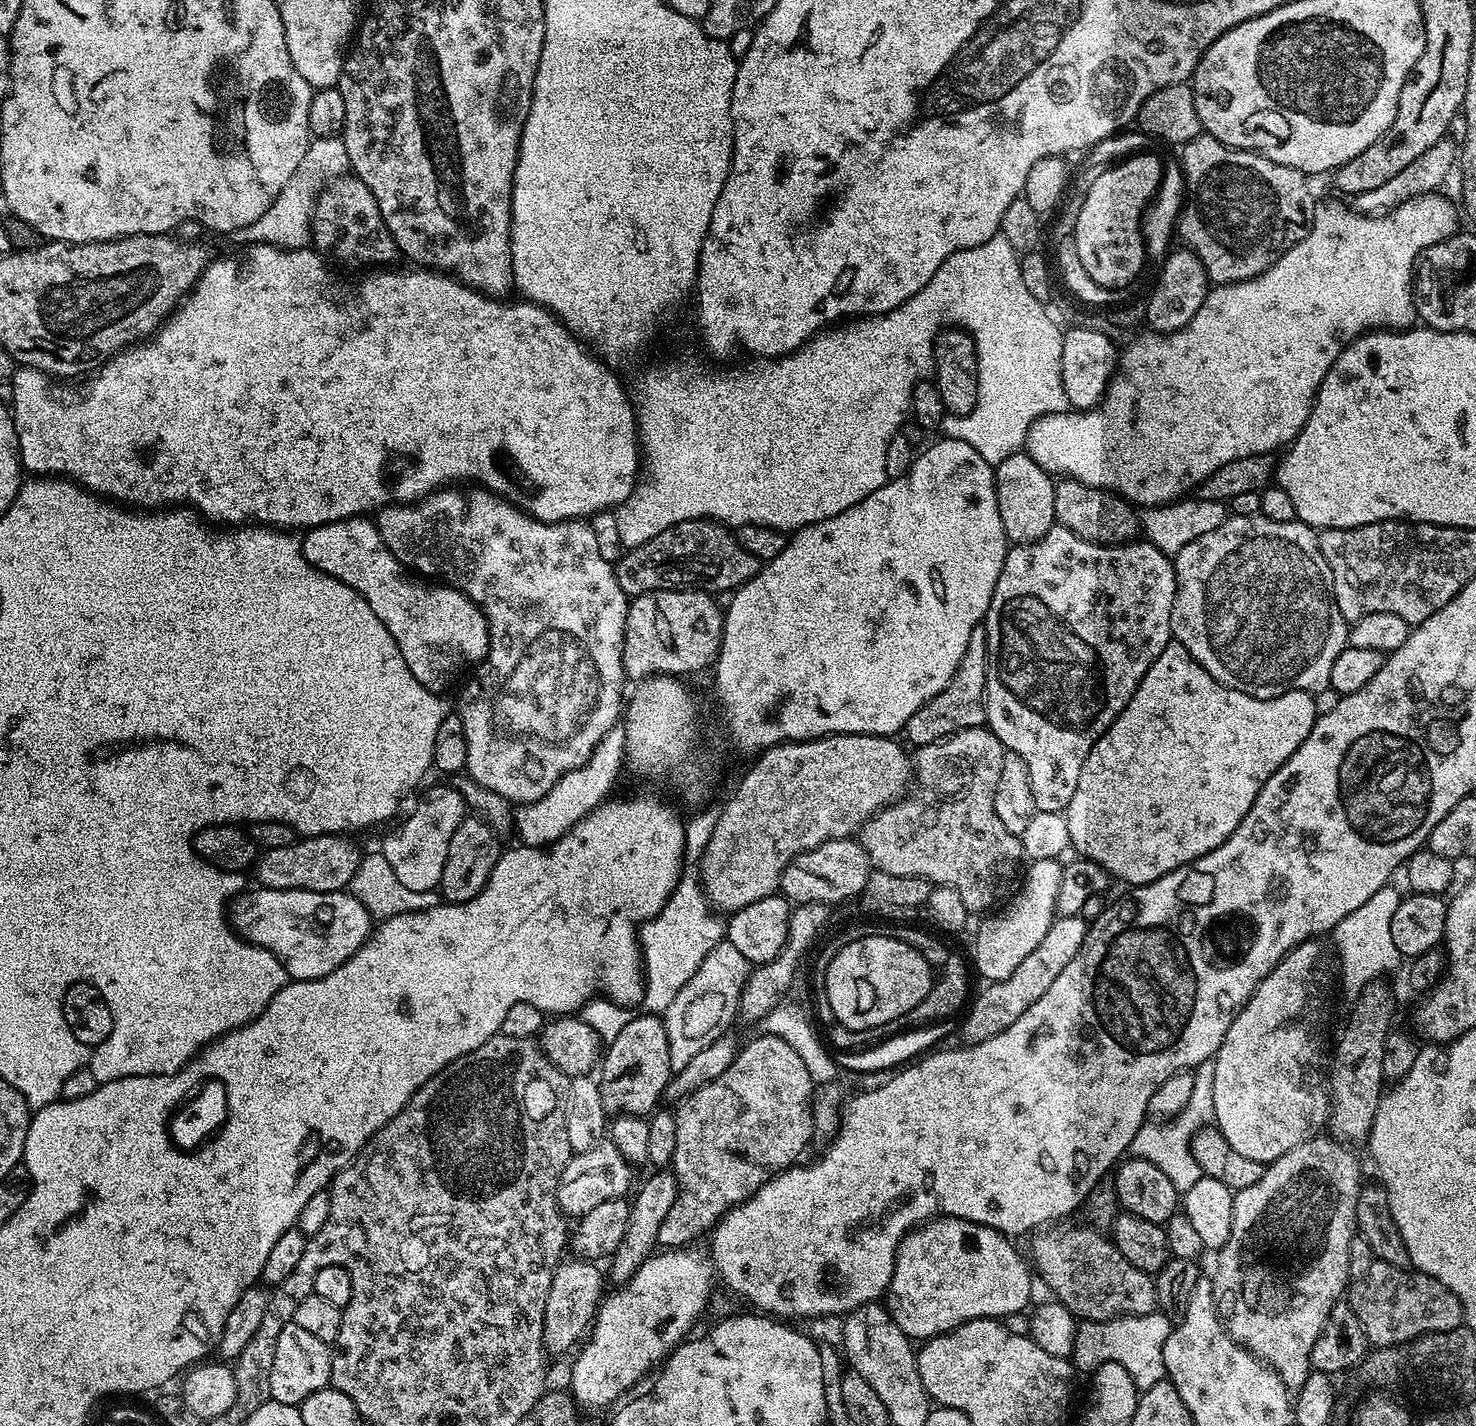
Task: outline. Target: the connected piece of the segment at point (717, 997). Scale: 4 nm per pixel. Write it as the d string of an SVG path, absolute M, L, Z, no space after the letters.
M721 942L706 954L702 966L678 990L674 1002L662 1013L666 1026L668 1045L670 1046L670 1066L673 1073L682 1070L694 1054L701 1053L706 1046L729 1031L732 1019L737 1019L740 1010L740 996L743 994L744 984L748 980L750 965L746 958L742 958L739 950L727 942Z

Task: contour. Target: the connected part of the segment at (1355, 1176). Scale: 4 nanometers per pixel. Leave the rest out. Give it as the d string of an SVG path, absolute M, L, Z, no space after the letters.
M1317 1134L1311 1140L1294 1146L1294 1150L1282 1154L1282 1158L1278 1158L1273 1164L1267 1165L1262 1178L1258 1178L1258 1182L1254 1182L1254 1186L1239 1189L1232 1198L1234 1218L1232 1219L1230 1238L1224 1243L1224 1247L1219 1249L1217 1256L1220 1257L1216 1260L1216 1273L1211 1273L1210 1276L1216 1312L1224 1321L1225 1330L1242 1347L1247 1348L1255 1356L1259 1356L1265 1364L1269 1364L1290 1390L1299 1390L1306 1382L1308 1373L1313 1371L1312 1351L1314 1350L1314 1342L1318 1342L1318 1334L1322 1334L1322 1326L1326 1326L1326 1318L1330 1318L1330 1310L1334 1310L1334 1306L1341 1303L1342 1297L1350 1284L1348 1275L1350 1242L1358 1232L1356 1210L1360 1207L1362 1179L1360 1180L1360 1160L1348 1148L1351 1147L1347 1143L1341 1142L1331 1135Z

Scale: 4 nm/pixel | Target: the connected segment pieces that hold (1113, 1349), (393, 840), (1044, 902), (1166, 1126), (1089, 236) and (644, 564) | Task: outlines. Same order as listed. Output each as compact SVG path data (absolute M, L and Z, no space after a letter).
M1157 1310L1145 1316L1118 1316L1115 1320L1084 1322L1076 1329L1074 1364L1091 1374L1102 1364L1122 1366L1134 1378L1137 1389L1143 1390L1165 1379L1164 1347L1174 1324Z
M432 788L421 798L420 805L385 838L382 853L407 890L439 889L450 838L465 815L466 801L457 789L455 792L452 788Z
M1038 859L1028 864L1018 892L998 911L993 911L980 926L974 944L974 962L985 981L1005 980L1018 968L1026 955L1046 936L1057 915L1058 889L1063 865L1057 859Z
M1212 1060L1202 1062L1194 1072L1194 1094L1190 1102L1171 1122L1145 1122L1134 1139L1130 1149L1131 1155L1137 1160L1149 1160L1162 1170L1174 1186L1188 1184L1194 1186L1202 1175L1198 1162L1192 1153L1192 1136L1214 1120L1214 1063Z
M1132 154L1108 166L1104 174L1087 185L1088 193L1079 201L1080 209L1074 235L1078 257L1090 277L1104 287L1124 290L1124 287L1143 270L1144 262L1146 263L1144 231L1141 225L1144 222L1145 209L1152 203L1156 194L1162 173L1162 160L1146 155L1148 154Z
M707 518L678 522L650 538L650 542L627 549L623 554L625 556L615 561L614 567L618 586L622 586L629 598L647 592L661 592L664 588L728 594L745 584L762 567L754 554L742 550L731 527Z

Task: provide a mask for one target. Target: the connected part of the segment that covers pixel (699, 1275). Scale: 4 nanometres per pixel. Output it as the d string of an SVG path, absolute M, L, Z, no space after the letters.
M692 1250L657 1251L644 1261L644 1265L638 1268L630 1279L612 1290L616 1292L610 1293L609 1296L607 1293L601 1299L590 1335L575 1353L576 1361L572 1364L570 1395L581 1409L604 1408L612 1403L615 1405L627 1388L634 1387L652 1367L655 1369L667 1360L673 1350L689 1339L691 1332L688 1331L703 1314L704 1307L708 1304L708 1295L712 1292L712 1268L698 1253L688 1251Z

